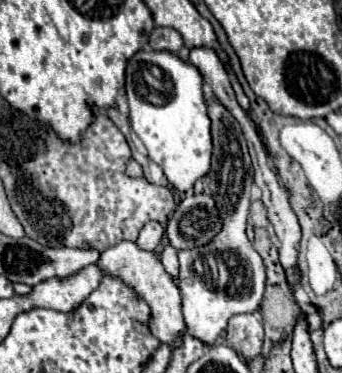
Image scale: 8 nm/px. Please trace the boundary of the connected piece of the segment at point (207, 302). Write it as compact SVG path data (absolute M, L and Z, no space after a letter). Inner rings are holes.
M217 99L207 101L213 135L213 159L211 159L211 195L217 201L217 209L223 219L221 233L205 247L179 251L179 291L185 305L185 323L193 337L203 343L215 343L231 315L253 313L259 309L265 291L265 267L261 265L259 253L253 249L245 235L249 215L249 193L253 185L253 165L247 149L245 135L239 121L229 109ZM189 259L195 265L195 281L189 285ZM211 281L211 285L209 285Z

